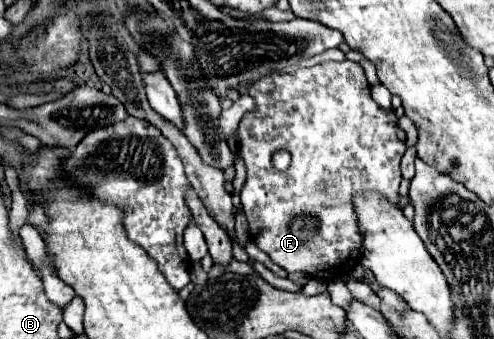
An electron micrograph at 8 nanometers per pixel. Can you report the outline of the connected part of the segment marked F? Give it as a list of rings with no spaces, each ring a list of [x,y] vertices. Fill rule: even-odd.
[[[349,60],[321,62],[321,64],[315,64],[311,68],[299,68],[297,72],[291,72],[291,74],[267,74],[267,76],[263,76],[263,80],[257,80],[249,86],[249,96],[257,102],[257,112],[245,114],[239,122],[239,130],[237,130],[239,150],[237,150],[237,154],[243,158],[245,168],[247,168],[247,180],[245,180],[245,186],[241,190],[241,206],[243,206],[243,212],[245,212],[247,222],[249,222],[251,240],[257,244],[259,250],[263,250],[275,264],[279,264],[287,272],[309,274],[309,276],[325,280],[325,282],[345,278],[359,264],[359,250],[363,244],[363,234],[359,232],[359,220],[355,214],[353,198],[357,194],[363,194],[363,192],[379,192],[383,198],[387,198],[387,202],[391,202],[393,206],[399,206],[399,198],[401,198],[399,196],[399,184],[403,180],[401,170],[399,170],[399,162],[401,162],[401,156],[405,152],[405,144],[399,142],[395,136],[395,122],[397,122],[395,112],[385,112],[373,102],[371,88],[369,88],[369,82],[365,78],[363,68],[357,62],[349,62]],[[281,148],[291,152],[291,166],[285,172],[273,168],[273,164],[271,164],[271,154],[275,150],[281,150]]]

